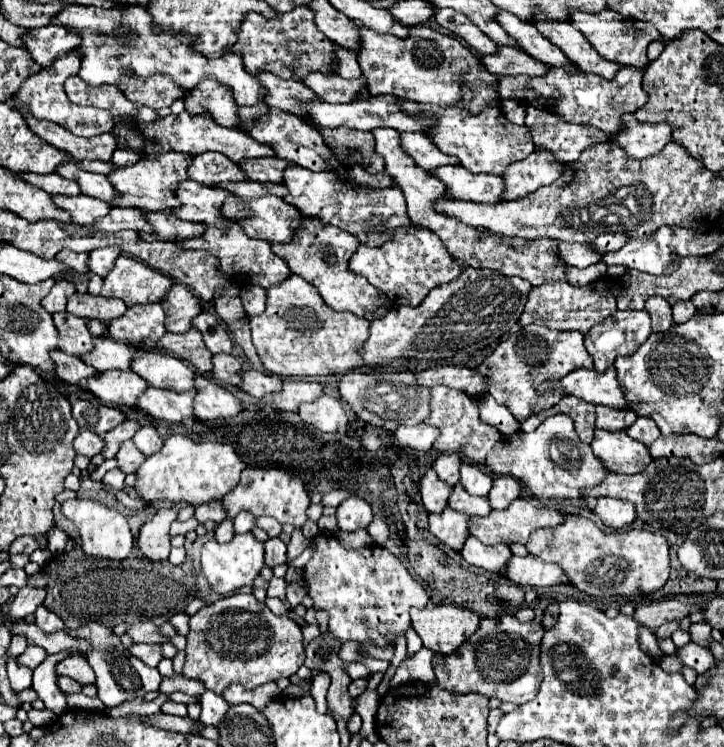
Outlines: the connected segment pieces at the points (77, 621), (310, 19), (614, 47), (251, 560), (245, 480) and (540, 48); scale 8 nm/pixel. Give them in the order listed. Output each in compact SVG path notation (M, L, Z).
M55 503L53 514L55 525L75 539L76 547L70 553L58 555L68 557L68 569L56 561L56 565L44 567L40 573L28 577L28 585L46 589L44 607L56 613L68 629L78 629L88 623L102 623L106 627L114 627L118 623L134 623L138 619L162 625L174 613L182 613L184 607L194 599L196 579L192 573L192 563L188 559L186 563L176 567L170 561L152 561L138 551L134 551L134 555L124 561L86 557L82 555L78 530L62 514L60 503Z
M302 5L284 15L276 15L274 19L266 19L254 11L246 13L240 25L238 41L224 49L224 53L240 53L248 73L272 71L284 79L300 81L308 71L332 73L330 67L326 67L326 59L330 59L330 47L334 47L334 43L328 41L318 27L314 27L314 15L310 15L310 9Z
M570 9L570 23L588 39L588 43L604 57L610 61L616 61L620 65L634 65L644 69L648 63L646 59L646 49L652 41L668 43L664 35L648 21L638 21L638 19L626 19L618 15L612 9L604 9L600 13L584 13L580 9Z
M252 533L234 535L230 543L218 543L212 539L202 547L200 567L202 567L202 575L214 587L216 593L230 595L244 585L252 585L252 581L258 577L260 569L264 567L264 543L256 541Z
M246 467L242 471L242 479L240 479L238 487L222 499L222 505L226 509L226 519L234 519L240 512L250 511L256 517L270 515L270 517L278 519L280 523L292 523L296 529L300 529L308 521L306 509L310 505L310 497L308 497L308 491L304 489L304 485L300 483L300 479L290 477L282 469Z
M498 9L494 19L502 25L502 29L534 59L546 63L546 65L568 65L566 55L562 55L562 51L558 51L558 47L554 47L546 37L542 37L536 27L530 21L522 21L516 15L512 15L506 9Z

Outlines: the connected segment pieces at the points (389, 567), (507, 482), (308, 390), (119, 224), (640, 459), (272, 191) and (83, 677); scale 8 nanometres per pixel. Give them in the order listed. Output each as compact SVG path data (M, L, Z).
M322 533L316 535L314 541L312 541L312 559L310 559L308 565L304 567L304 583L306 583L308 595L314 599L314 609L328 613L328 631L330 631L330 633L334 635L334 639L338 639L340 643L344 643L344 641L366 641L366 639L370 639L372 643L378 643L378 645L382 645L382 643L392 643L398 633L404 633L404 631L408 629L408 625L410 625L410 615L408 615L410 607L426 607L426 603L428 603L428 593L426 593L426 589L408 573L408 569L402 565L402 561L400 561L398 557L394 557L392 553L388 553L384 547L376 545L376 547L362 547L362 549L356 549L356 551L346 551L346 549L338 543L336 537L322 535Z
M494 477L494 485L488 493L492 509L506 509L520 495L520 483L514 477Z
M286 379L282 391L274 393L274 403L282 411L298 411L298 405L304 401L314 401L322 395L322 385L314 381L296 381Z
M112 207L110 213L96 223L82 225L86 233L96 233L96 231L122 231L122 229L132 229L132 231L146 231L152 233L154 229L146 223L144 211L142 209L122 209L122 207Z
M596 427L594 441L590 443L590 447L606 469L626 475L642 471L642 467L646 467L646 463L652 461L648 447L638 443L636 439L630 439L624 431L612 433Z
M228 181L228 183L218 183L214 187L222 187L234 195L240 195L244 199L256 199L262 195L286 195L286 187L276 185L276 183L258 183L258 181Z
M68 655L66 659L62 659L56 665L56 673L72 677L80 685L90 685L90 683L96 681L96 675L94 675L90 663L86 659L82 659L80 655Z

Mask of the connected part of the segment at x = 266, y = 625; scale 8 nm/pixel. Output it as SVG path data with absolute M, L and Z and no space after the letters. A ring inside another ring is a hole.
M234 593L230 597L224 597L212 605L202 607L196 615L192 615L186 641L188 641L184 649L186 663L182 675L204 683L204 687L212 689L216 695L224 695L224 689L228 689L232 683L240 683L246 691L252 691L270 681L278 681L282 677L294 675L304 663L302 629L290 617L274 615L254 595L244 595L244 593Z

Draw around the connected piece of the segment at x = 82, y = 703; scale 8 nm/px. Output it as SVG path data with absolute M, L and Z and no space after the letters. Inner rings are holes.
M66 693L68 709L84 709L84 711L98 711L102 713L106 707L96 697L86 697L84 693Z

